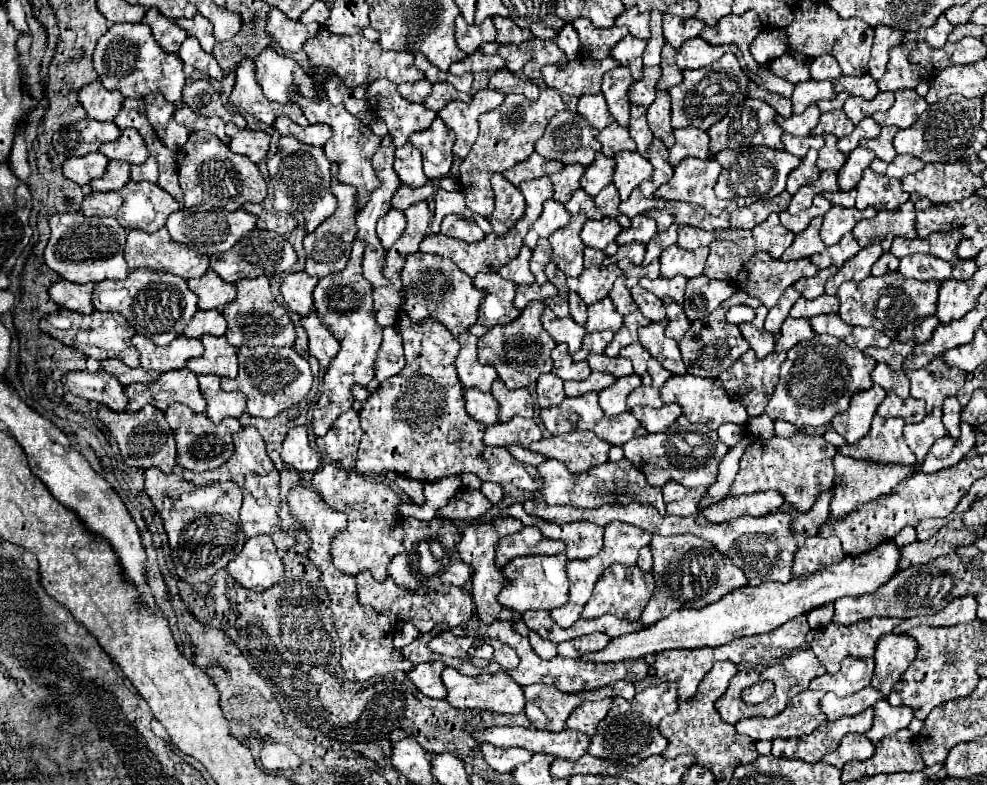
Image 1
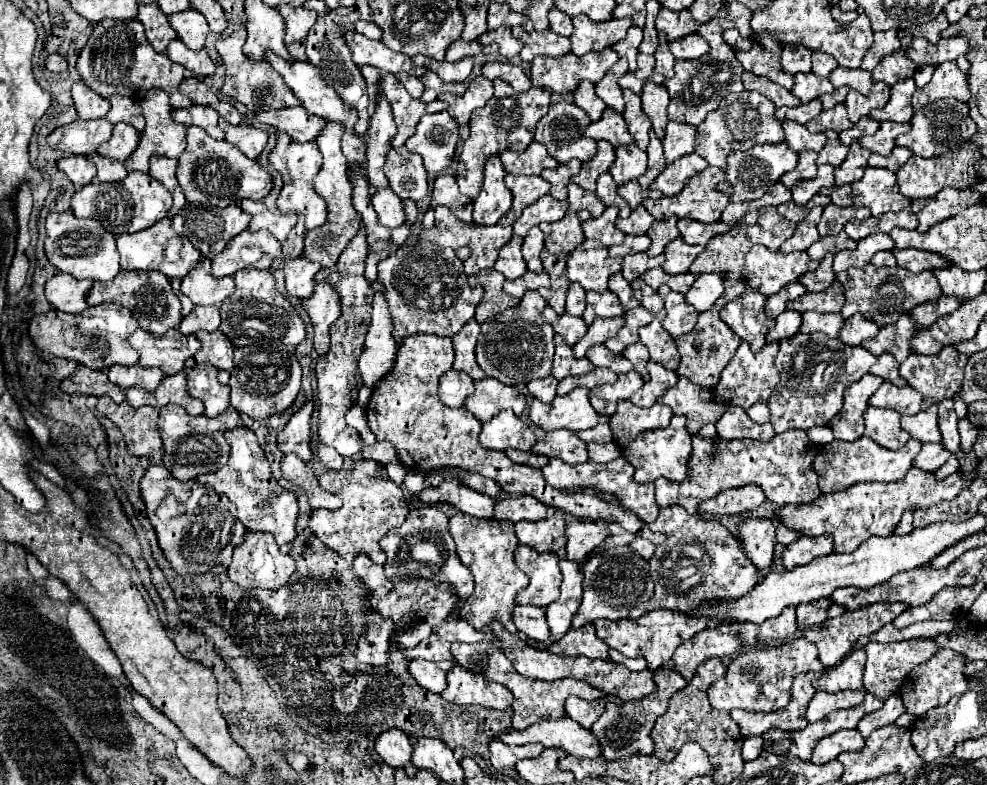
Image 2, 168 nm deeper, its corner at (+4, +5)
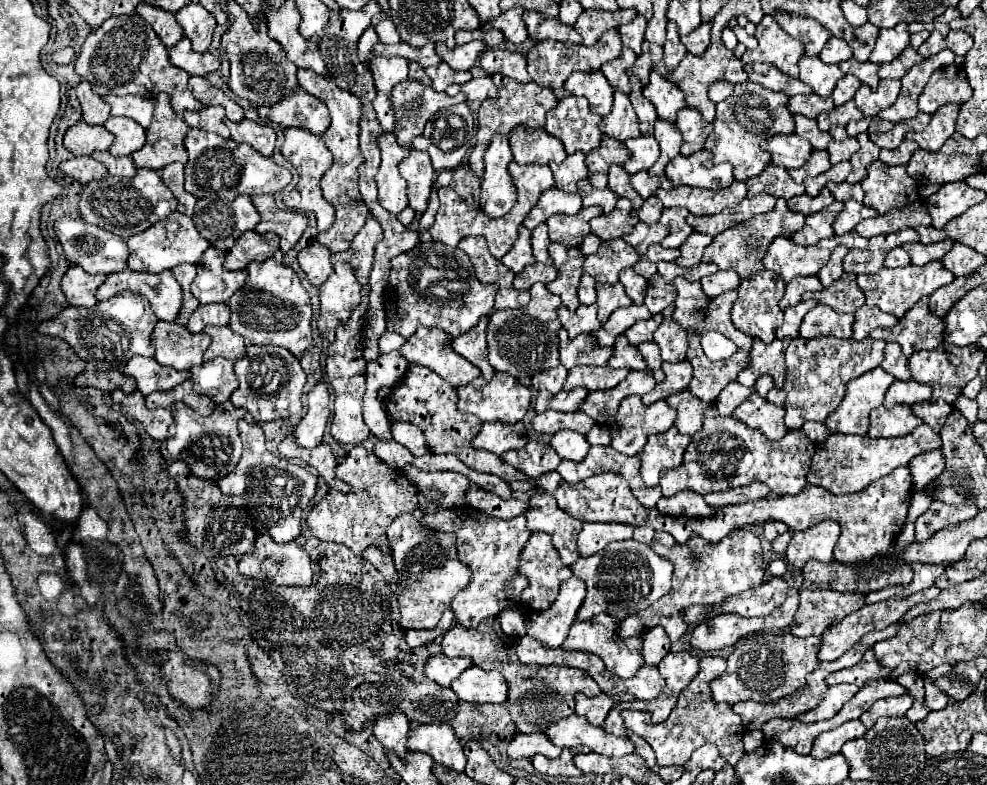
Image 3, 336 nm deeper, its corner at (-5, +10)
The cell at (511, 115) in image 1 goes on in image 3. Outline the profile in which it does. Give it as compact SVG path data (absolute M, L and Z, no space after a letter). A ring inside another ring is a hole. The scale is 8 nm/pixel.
M495 74L493 82L499 90L499 98L497 100L485 100L479 106L477 112L477 122L479 122L479 130L477 130L477 146L473 148L471 156L469 156L469 168L475 176L483 176L483 154L485 148L489 146L493 134L501 134L505 138L511 136L511 132L519 126L527 128L527 130L543 130L545 128L545 114L547 110L551 110L553 106L557 106L557 98L553 94L551 88L543 88L535 82L515 82L511 78L505 78L503 74Z

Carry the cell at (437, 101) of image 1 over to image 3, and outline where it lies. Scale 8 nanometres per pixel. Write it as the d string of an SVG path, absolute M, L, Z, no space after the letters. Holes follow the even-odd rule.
M441 62L441 64L437 66L437 70L435 70L433 90L443 92L447 86L451 86L451 84L465 84L465 82L469 82L471 78L473 78L471 72L457 72L457 70L445 66L445 62Z

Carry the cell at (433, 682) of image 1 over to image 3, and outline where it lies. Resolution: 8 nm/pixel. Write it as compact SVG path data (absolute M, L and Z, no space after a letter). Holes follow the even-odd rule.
M437 654L425 662L425 676L437 682L439 686L451 686L451 682L457 676L461 676L461 672L467 670L469 666L471 666L469 658L449 658L445 654Z

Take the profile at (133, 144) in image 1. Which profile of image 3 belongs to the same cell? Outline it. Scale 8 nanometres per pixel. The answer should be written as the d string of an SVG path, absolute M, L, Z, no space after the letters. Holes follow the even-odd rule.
M111 116L105 122L105 128L115 136L109 148L113 156L131 156L145 144L145 128L141 128L135 120Z

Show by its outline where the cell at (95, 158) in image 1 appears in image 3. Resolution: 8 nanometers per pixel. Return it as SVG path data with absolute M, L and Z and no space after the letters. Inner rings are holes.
M81 156L81 158L71 158L59 164L59 168L67 174L73 176L75 180L79 180L81 184L89 184L93 180L101 180L107 174L107 168L93 160L91 156Z

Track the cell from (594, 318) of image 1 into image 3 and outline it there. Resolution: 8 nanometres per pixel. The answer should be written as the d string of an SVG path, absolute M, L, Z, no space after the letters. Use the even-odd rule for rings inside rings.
M617 282L613 286L609 284L597 284L597 306L599 306L599 312L597 312L597 318L601 324L607 322L609 314L621 306L631 306L633 302L627 298L623 286Z

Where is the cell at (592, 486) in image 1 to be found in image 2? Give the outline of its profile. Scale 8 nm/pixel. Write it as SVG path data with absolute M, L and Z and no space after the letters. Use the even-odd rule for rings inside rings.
M618 457L610 463L596 463L596 461L588 461L584 465L568 465L568 463L562 463L560 459L550 459L548 465L542 467L542 473L548 481L548 485L552 485L554 489L574 489L574 487L580 487L580 489L586 489L586 487L594 487L598 491L608 491L612 495L616 495L616 499L630 511L634 511L636 515L640 515L640 519L644 519L644 523L652 523L658 515L658 505L656 505L656 499L654 499L654 485L648 483L648 485L640 485L634 481L634 469L632 465L624 459L624 457Z

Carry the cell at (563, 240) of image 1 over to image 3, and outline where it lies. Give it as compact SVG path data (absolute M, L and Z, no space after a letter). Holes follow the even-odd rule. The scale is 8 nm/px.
M593 206L593 208L581 208L573 216L565 216L565 214L551 216L547 220L551 242L559 242L565 246L581 246L583 238L591 232L589 220L601 214L603 210L599 206Z

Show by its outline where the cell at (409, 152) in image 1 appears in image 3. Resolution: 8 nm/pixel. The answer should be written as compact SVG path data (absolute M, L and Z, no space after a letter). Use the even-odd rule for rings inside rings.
M409 148L409 156L399 164L401 176L407 180L407 196L409 206L417 212L425 212L429 204L429 194L433 186L433 166L429 162L429 154Z

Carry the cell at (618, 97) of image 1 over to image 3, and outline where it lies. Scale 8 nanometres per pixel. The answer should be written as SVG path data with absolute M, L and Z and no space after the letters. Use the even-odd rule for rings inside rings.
M623 48L621 56L615 58L613 62L601 66L601 72L605 74L605 78L609 80L609 84L615 88L615 90L621 90L623 94L629 94L631 92L631 84L629 84L629 76L627 76L627 70L635 64L637 56L633 54L633 50L629 48Z

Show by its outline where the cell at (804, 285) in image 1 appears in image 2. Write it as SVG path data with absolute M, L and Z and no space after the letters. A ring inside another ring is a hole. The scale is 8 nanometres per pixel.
M826 255L820 261L820 267L816 271L808 271L804 273L798 281L808 289L808 291L824 291L832 285L832 281L836 279L836 273L832 271L832 257L834 255Z

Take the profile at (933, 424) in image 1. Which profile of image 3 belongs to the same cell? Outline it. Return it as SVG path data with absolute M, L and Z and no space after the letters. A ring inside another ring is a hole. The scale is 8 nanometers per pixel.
M917 402L911 406L913 414L917 418L921 418L925 424L929 424L935 432L941 432L943 424L945 424L945 418L949 416L949 412L953 410L951 404L947 402Z

